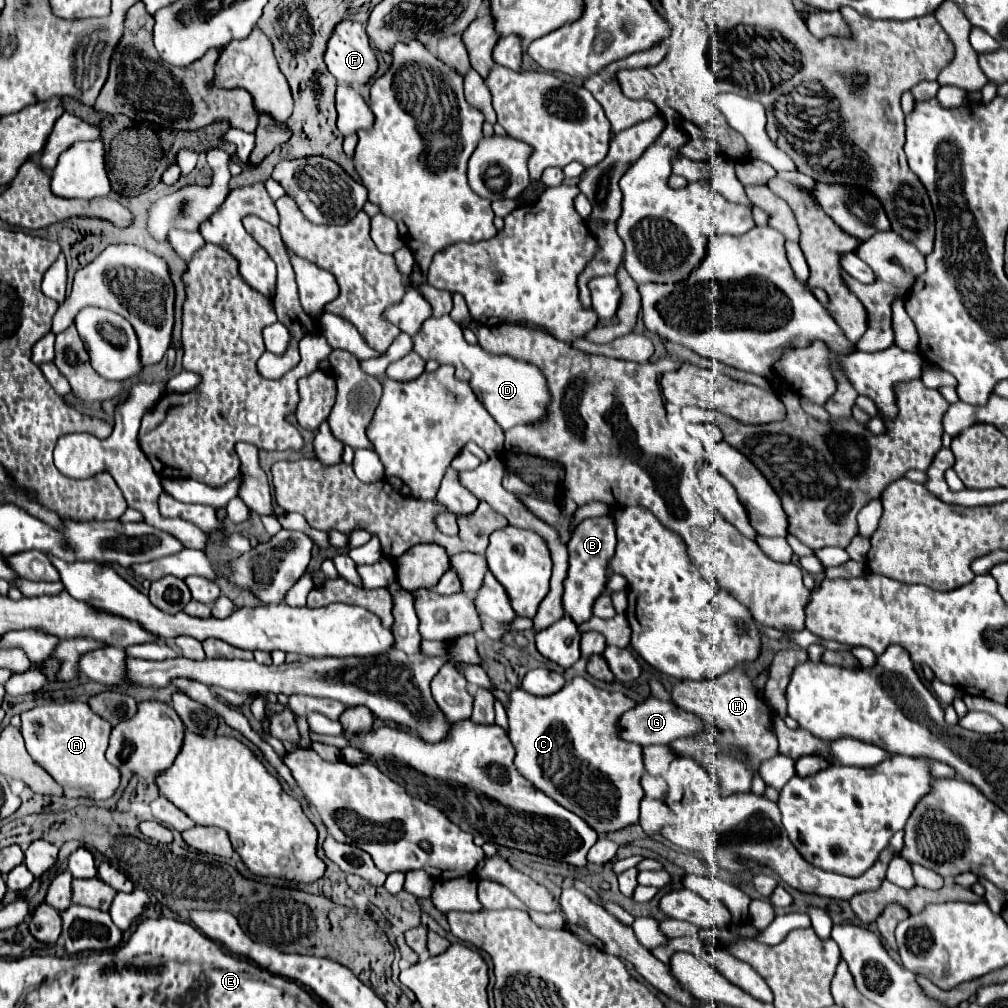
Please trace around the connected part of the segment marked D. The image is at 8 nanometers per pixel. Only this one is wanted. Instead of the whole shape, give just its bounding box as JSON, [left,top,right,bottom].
[414,316,552,430]

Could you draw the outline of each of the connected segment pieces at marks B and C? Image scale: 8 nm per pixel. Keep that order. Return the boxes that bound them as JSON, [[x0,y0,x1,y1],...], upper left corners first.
[[564,516,616,624],[506,676,644,834]]

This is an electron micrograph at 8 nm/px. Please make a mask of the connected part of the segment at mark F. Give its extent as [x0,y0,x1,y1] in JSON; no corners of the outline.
[324,20,378,86]

